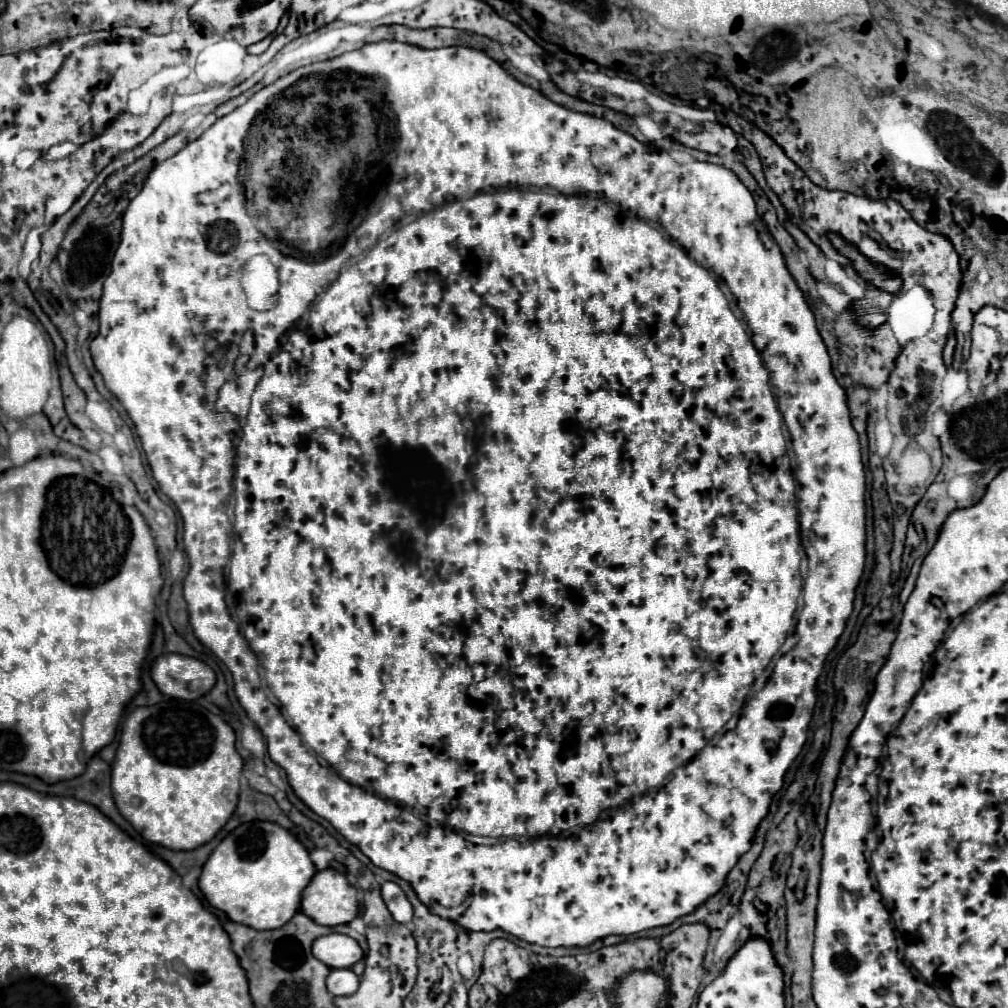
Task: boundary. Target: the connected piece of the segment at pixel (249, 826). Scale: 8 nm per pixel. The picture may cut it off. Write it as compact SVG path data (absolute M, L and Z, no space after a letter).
M271 821L243 823L211 853L199 877L205 899L235 923L253 929L277 929L299 909L301 891L315 875L307 849L283 827Z

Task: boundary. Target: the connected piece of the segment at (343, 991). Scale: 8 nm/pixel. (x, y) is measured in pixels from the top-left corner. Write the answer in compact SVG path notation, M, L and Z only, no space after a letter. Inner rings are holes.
M331 969L327 989L331 995L353 995L359 987L359 977L351 969Z

